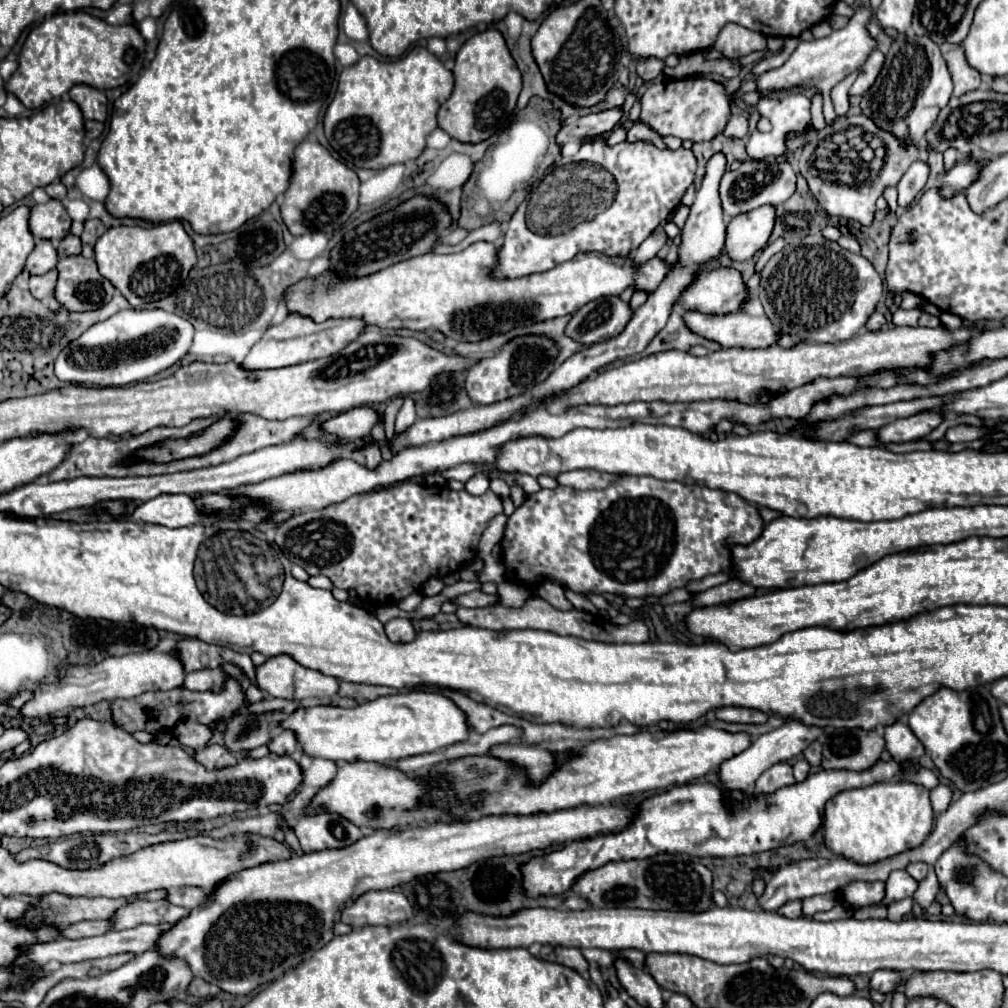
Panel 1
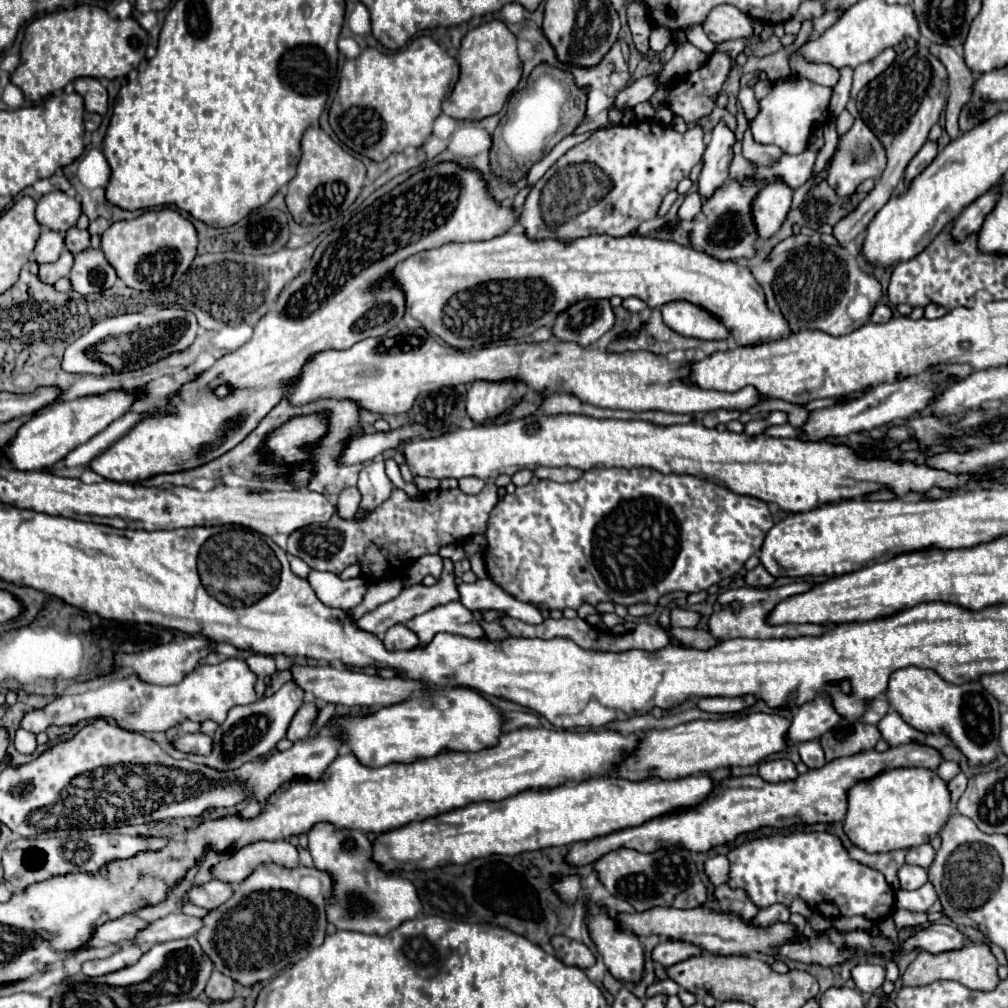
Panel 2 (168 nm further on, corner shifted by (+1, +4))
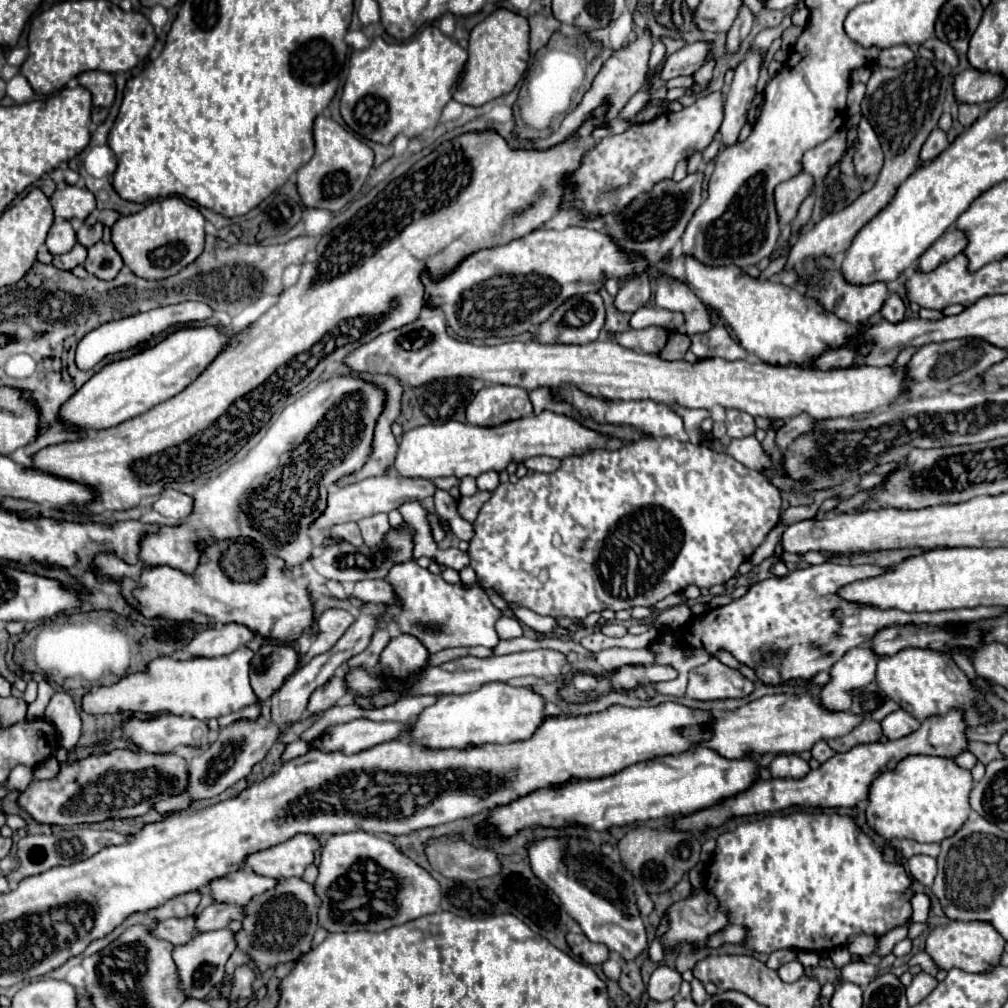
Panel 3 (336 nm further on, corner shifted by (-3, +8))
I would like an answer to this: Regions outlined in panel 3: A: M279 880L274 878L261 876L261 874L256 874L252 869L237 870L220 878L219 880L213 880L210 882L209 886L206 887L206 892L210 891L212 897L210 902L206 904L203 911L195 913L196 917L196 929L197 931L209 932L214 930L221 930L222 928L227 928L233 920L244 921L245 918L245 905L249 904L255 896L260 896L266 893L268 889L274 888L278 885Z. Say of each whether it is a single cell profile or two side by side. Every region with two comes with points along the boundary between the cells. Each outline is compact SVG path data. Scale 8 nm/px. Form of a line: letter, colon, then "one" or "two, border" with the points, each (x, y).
A: two, border (212, 901), (228, 903), (244, 905)

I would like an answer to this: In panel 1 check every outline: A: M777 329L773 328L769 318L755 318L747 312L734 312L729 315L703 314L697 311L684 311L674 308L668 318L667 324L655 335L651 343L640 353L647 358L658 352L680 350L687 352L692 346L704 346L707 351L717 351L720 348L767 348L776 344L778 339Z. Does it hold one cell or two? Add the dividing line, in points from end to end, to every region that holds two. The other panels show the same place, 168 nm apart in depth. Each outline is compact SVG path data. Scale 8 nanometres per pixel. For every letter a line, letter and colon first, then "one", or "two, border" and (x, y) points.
A: two, border (682, 312), (682, 322), (688, 329), (702, 337), (716, 341), (722, 347)

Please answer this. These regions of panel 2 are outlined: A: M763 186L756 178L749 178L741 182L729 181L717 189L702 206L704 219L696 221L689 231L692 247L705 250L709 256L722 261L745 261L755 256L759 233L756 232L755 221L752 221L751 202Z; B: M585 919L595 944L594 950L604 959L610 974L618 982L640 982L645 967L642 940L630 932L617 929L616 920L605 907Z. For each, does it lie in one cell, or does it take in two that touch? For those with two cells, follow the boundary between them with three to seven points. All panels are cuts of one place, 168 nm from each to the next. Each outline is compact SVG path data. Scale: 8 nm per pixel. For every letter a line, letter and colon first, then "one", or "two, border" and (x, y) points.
A: one
B: one

